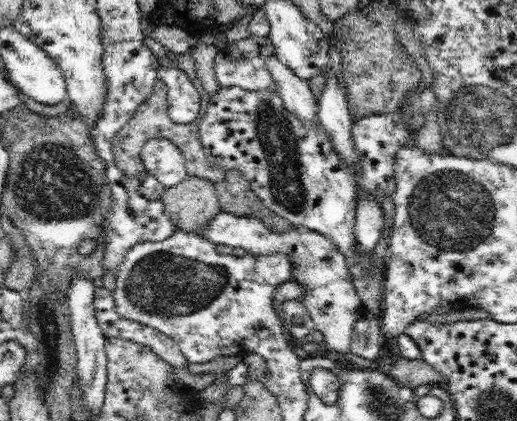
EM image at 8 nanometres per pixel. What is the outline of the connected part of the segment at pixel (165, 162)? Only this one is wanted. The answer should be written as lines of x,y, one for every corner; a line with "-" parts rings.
150,139
144,144
140,156
141,167
166,188
178,185
189,176
183,153
169,139

